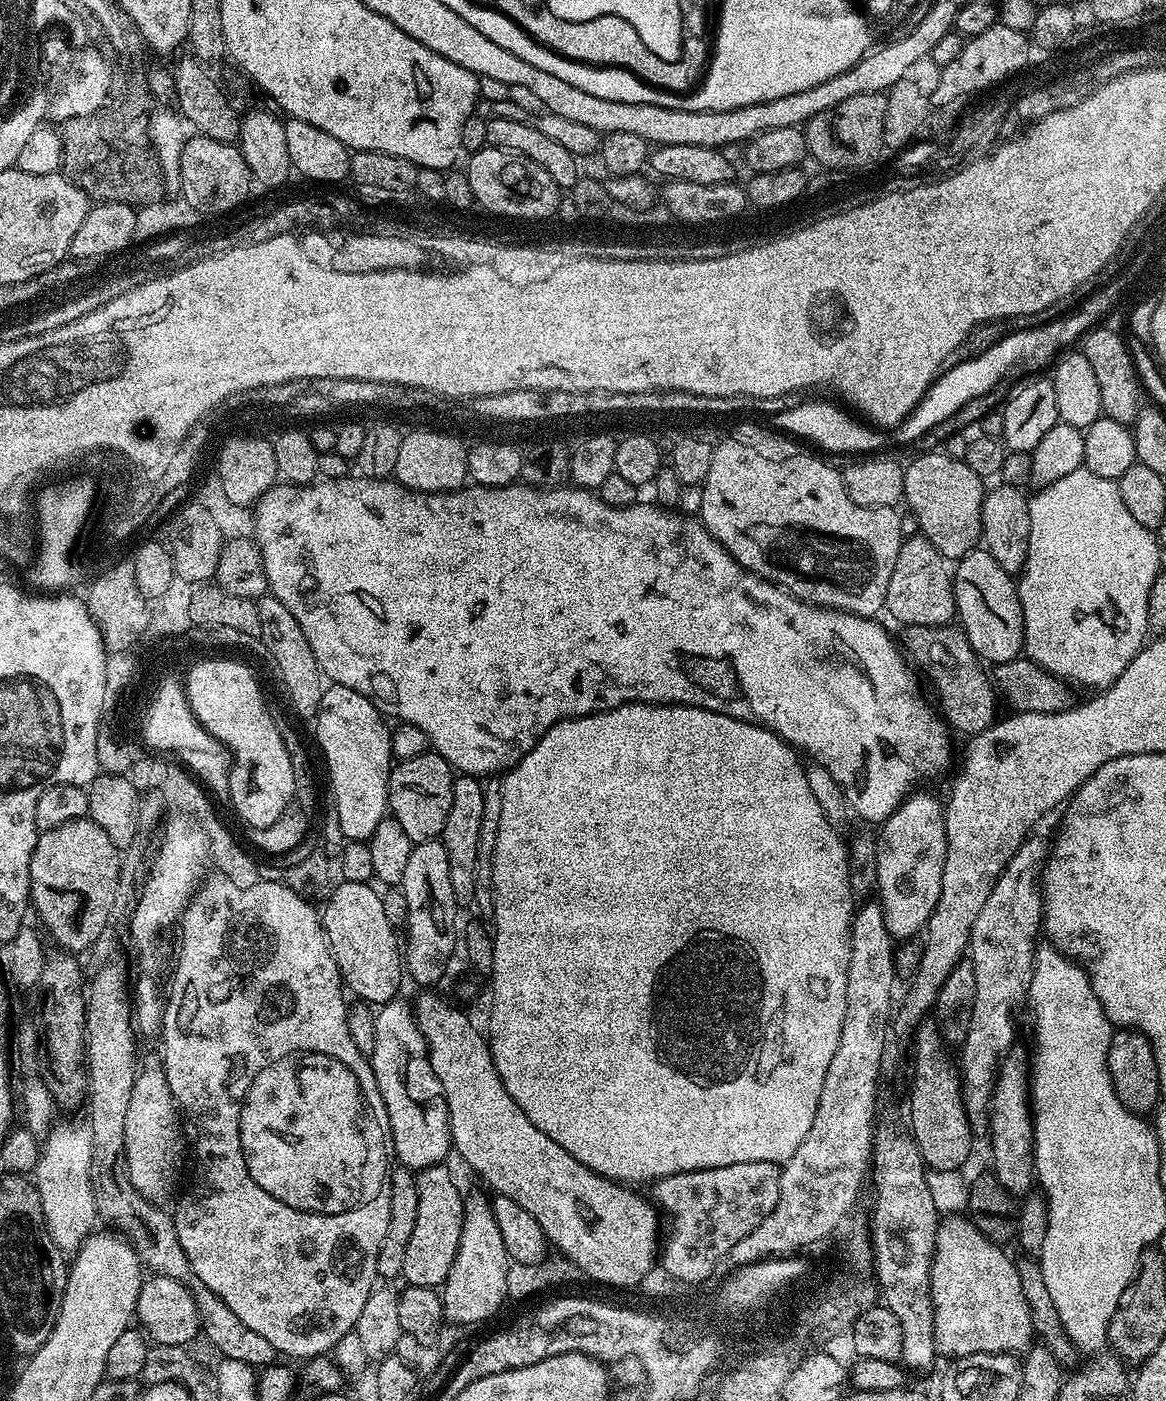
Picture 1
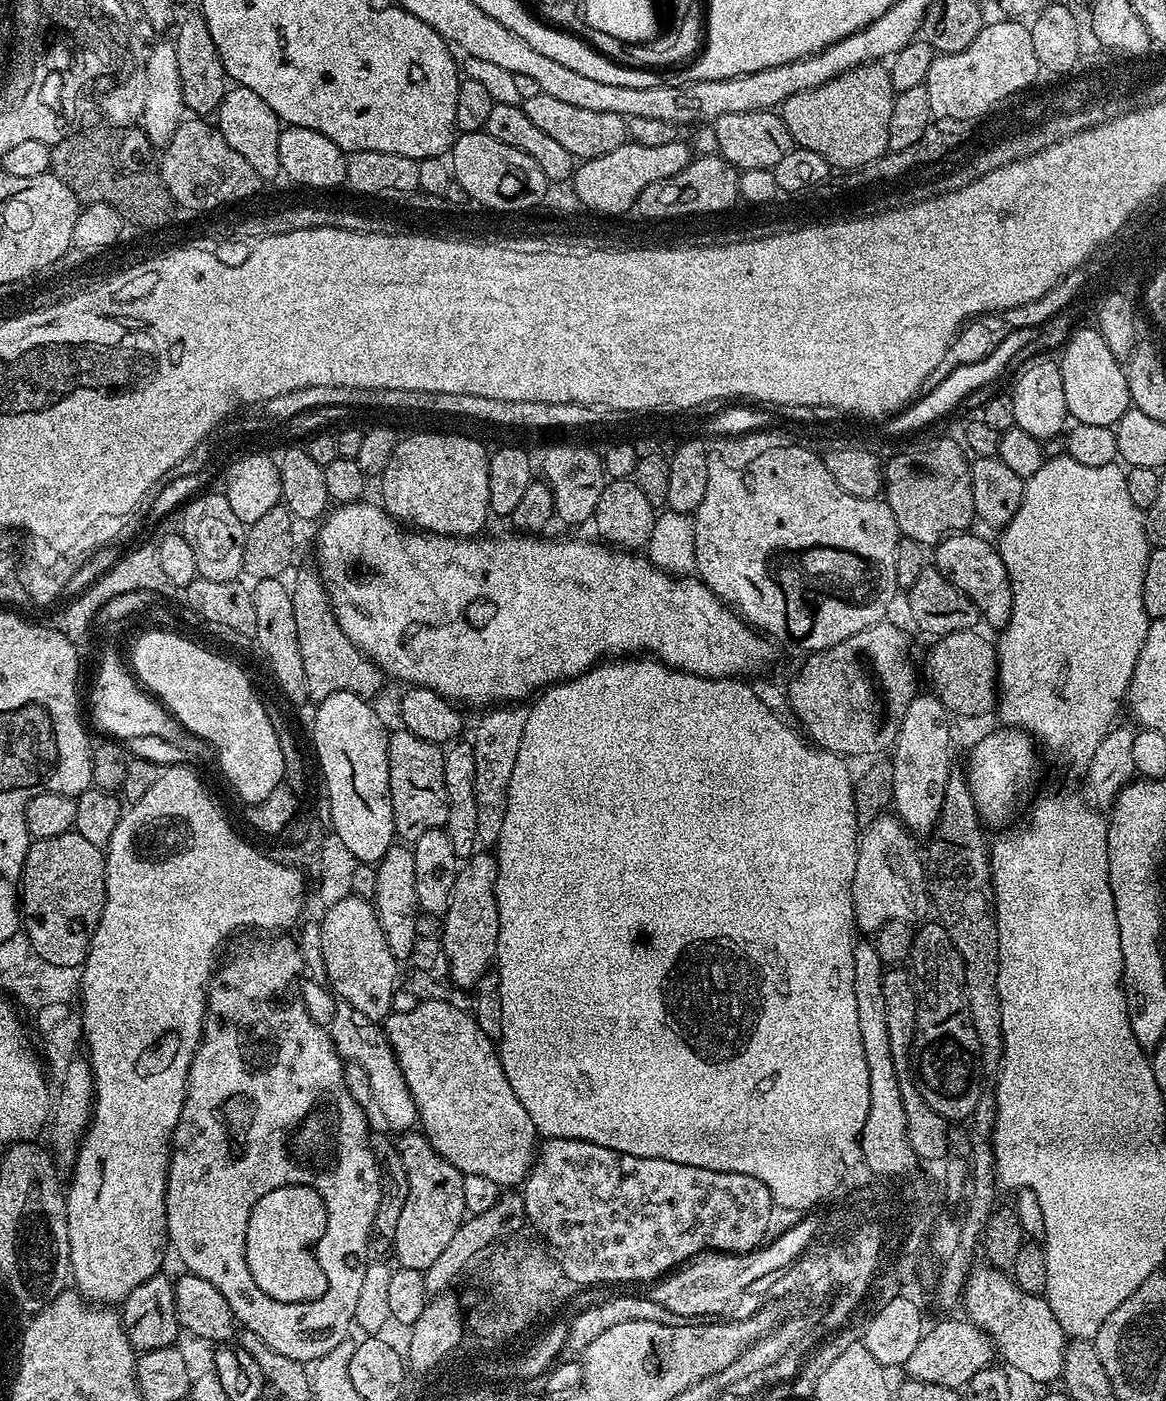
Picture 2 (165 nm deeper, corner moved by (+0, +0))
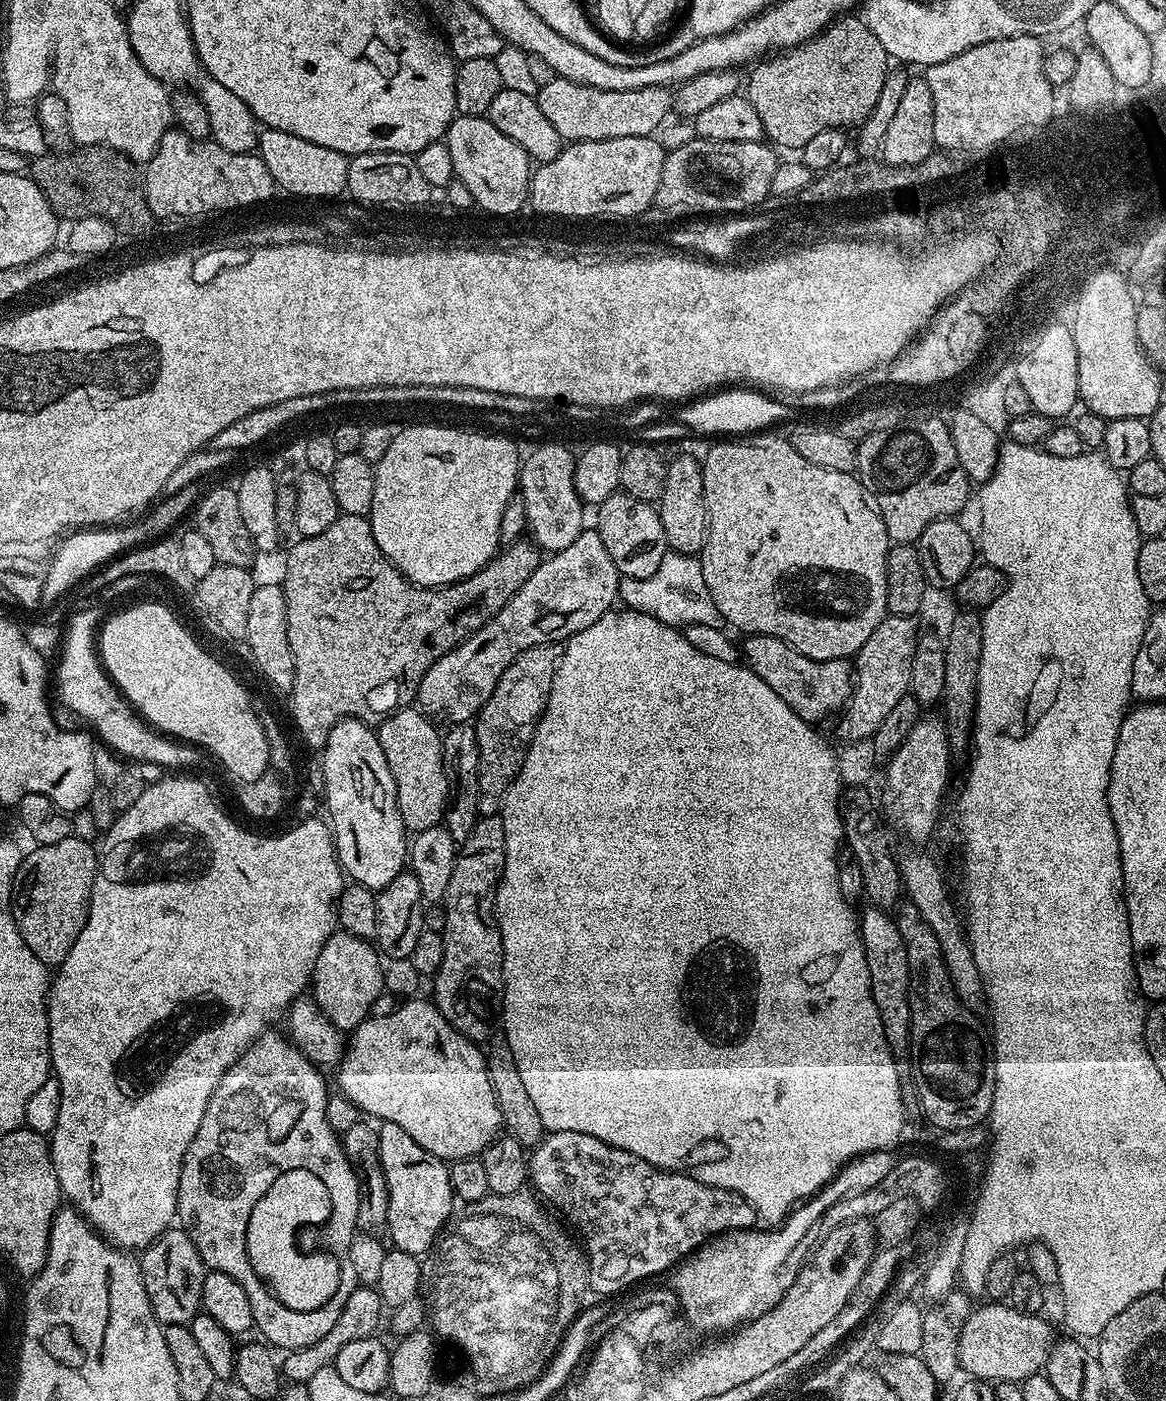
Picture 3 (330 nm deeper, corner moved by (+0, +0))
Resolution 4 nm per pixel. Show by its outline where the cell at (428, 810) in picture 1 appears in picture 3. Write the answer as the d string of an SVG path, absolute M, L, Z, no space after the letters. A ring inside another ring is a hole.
M419 707L399 708L379 721L378 735L382 754L386 754L386 762L390 766L390 774L394 774L394 786L398 794L398 810L402 814L402 822L409 833L441 827L444 811L450 799L450 777L448 767L444 764L444 742L439 727L425 716Z

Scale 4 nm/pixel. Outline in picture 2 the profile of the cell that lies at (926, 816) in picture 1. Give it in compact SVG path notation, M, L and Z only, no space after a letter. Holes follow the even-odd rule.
M917 694L910 702L910 706L906 706L906 714L902 718L895 745L890 752L892 766L891 807L894 809L896 819L917 837L927 837L936 827L939 812L942 810L943 796L946 794L948 773L954 768L954 763L952 763L952 728L948 725L950 713L939 696L927 695Z

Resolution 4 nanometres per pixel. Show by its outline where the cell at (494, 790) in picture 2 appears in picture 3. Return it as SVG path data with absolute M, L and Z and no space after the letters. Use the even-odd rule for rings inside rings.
M555 645L532 647L514 660L498 680L486 706L477 716L474 727L479 746L479 812L481 816L497 816L503 809L506 794L524 765L532 744L537 722L553 685L559 664Z

